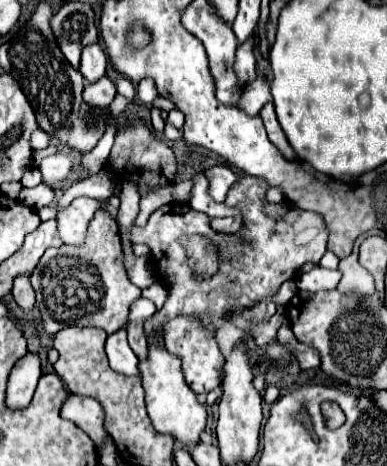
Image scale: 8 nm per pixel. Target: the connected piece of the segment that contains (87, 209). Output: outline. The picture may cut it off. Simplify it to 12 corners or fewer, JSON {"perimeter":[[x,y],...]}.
{"perimeter":[[77,197],[57,213],[59,235],[81,245],[99,199]]}

